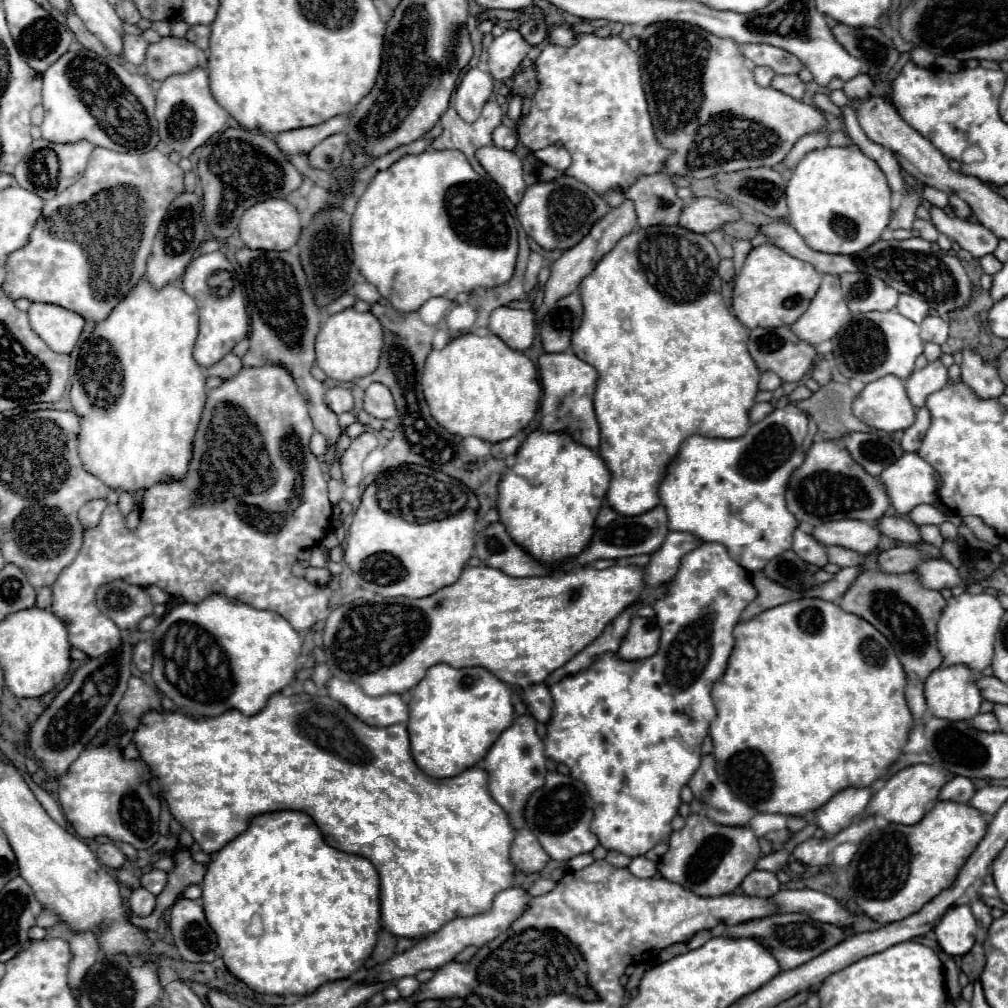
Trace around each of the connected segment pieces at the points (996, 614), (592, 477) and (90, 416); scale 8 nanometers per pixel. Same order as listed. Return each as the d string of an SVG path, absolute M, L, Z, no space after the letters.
M962 593L958 597L950 597L940 615L938 631L936 631L938 651L942 655L940 667L968 665L976 673L984 671L994 655L994 637L1002 615L1004 615L1004 607L992 593L980 593L980 595Z
M534 431L522 443L516 453L516 465L510 467L500 481L500 499L498 513L500 523L508 527L508 535L528 551L528 555L536 555L540 563L564 563L564 559L572 559L572 555L580 555L584 547L588 547L588 539L594 535L594 521L602 507L610 483L610 473L604 465L604 459L598 451L576 445L564 433L542 433Z
M140 281L114 307L114 311L108 315L108 319L104 319L104 321L100 321L96 325L92 335L82 345L80 359L78 359L78 373L74 377L72 391L70 391L72 407L74 407L76 415L80 417L78 455L80 455L82 463L84 463L84 469L88 473L96 475L110 489L120 489L120 491L136 493L136 491L148 489L148 487L152 487L156 483L162 483L162 481L168 481L168 479L184 479L184 475L188 475L188 463L192 461L192 439L196 435L196 427L200 423L200 415L202 415L202 409L204 409L204 403L206 403L206 375L204 375L204 369L192 357L192 347L194 347L196 337L198 337L198 309L196 309L196 301L182 287L176 287L174 283L166 285L164 289L152 289L146 281Z

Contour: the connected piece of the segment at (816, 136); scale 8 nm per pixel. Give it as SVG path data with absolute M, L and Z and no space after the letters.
M810 133L810 135L804 135L794 147L792 151L788 153L788 157L782 161L782 165L786 169L794 169L796 163L810 151L814 149L824 149L828 147L828 133Z

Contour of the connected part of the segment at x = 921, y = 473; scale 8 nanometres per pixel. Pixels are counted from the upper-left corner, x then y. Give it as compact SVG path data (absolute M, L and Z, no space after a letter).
M904 453L896 463L888 465L878 479L884 483L898 515L908 515L916 505L938 501L940 477L918 453Z

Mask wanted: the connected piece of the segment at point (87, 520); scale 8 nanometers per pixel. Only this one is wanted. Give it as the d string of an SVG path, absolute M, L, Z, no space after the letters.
M94 499L90 503L86 503L82 509L80 509L80 525L84 529L88 527L96 527L100 523L100 517L102 517L102 511L108 503L104 499Z

